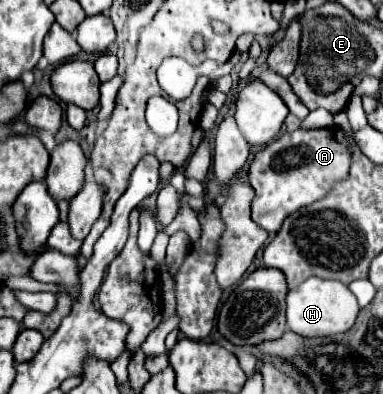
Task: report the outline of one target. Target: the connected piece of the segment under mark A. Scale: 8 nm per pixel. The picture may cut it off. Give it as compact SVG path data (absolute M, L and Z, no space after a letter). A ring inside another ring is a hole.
M338 126L318 130L296 130L292 134L278 136L254 154L254 160L248 168L248 182L256 192L252 200L252 220L258 226L262 226L268 234L276 234L284 218L288 218L298 208L322 198L330 190L330 184L334 184L334 180L342 180L348 176L350 156L350 142L344 130ZM284 152L294 152L300 160L294 158L292 162L286 160L280 166L276 166L276 158Z

